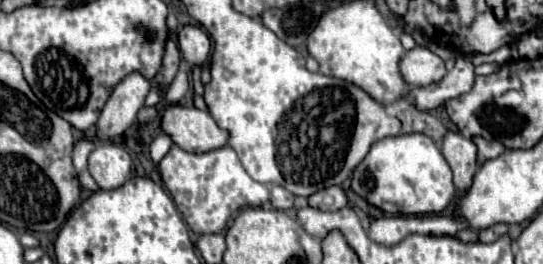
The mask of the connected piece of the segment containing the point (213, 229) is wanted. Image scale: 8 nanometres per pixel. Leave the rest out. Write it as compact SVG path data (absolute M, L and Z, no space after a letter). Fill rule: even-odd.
M171 145L169 153L159 161L159 173L185 223L195 235L221 233L239 211L247 207L261 207L269 201L269 187L247 175L237 153L229 145L201 155L187 153L181 147Z

